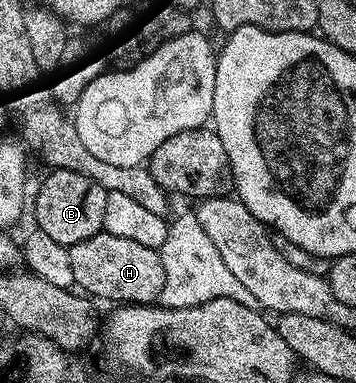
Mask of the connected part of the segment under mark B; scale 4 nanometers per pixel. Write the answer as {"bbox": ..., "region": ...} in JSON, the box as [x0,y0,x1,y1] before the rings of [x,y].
{"bbox":[31,169,109,247],"region":[[[50,169],[48,173],[37,190],[37,199],[31,202],[31,214],[33,210],[37,217],[36,229],[68,247],[102,233],[105,229],[103,216],[107,213],[109,191],[95,184],[95,180],[87,180],[87,176],[79,176],[79,172]]]}

